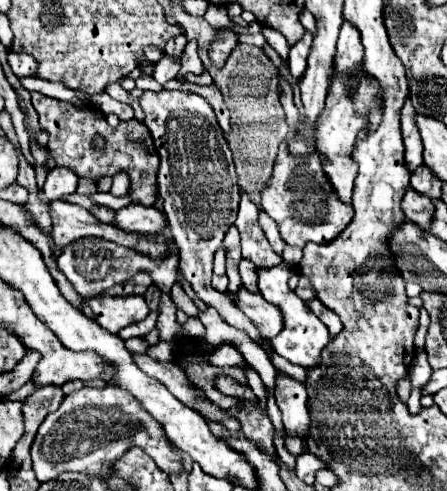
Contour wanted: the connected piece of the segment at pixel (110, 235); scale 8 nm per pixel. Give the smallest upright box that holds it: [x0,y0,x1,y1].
[48,200,138,248]

